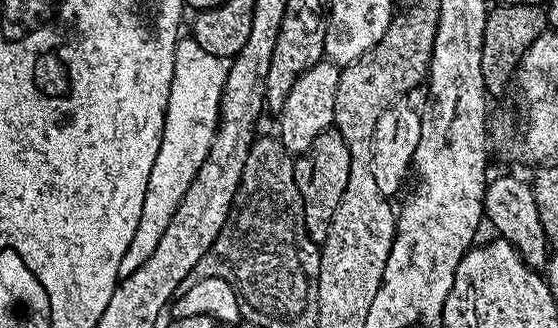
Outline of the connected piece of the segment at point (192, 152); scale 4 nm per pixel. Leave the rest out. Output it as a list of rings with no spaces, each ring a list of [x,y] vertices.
[[[190,36],[180,37],[176,42],[173,84],[169,88],[169,104],[165,112],[161,148],[157,148],[157,160],[153,160],[153,172],[149,172],[149,184],[145,188],[145,204],[141,204],[141,220],[137,220],[137,232],[133,232],[129,252],[125,252],[125,257],[121,259],[120,278],[133,276],[133,272],[137,272],[137,268],[141,268],[141,264],[145,264],[149,256],[153,256],[161,236],[165,236],[165,228],[169,228],[169,220],[173,220],[173,212],[177,212],[177,204],[181,204],[189,184],[193,184],[193,176],[197,176],[215,139],[215,130],[219,127],[219,105],[221,92],[225,88],[228,65],[228,59],[213,56],[213,52],[205,52],[205,48],[201,48],[201,44],[197,44]]]

